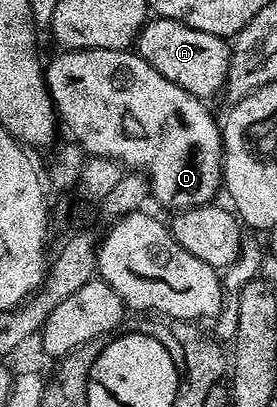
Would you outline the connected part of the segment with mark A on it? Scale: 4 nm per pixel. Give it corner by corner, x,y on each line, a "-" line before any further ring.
152,17
144,22
137,39
137,53
144,58
165,80
176,82
185,92
204,100
211,100
215,93
227,85
229,60
232,47
228,39
218,38
209,32
181,25
177,20

